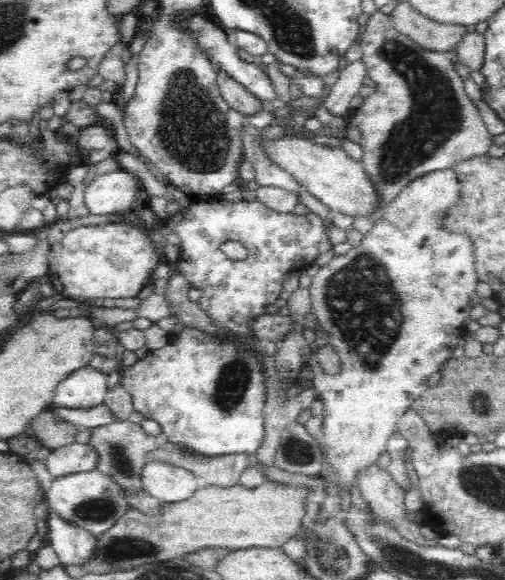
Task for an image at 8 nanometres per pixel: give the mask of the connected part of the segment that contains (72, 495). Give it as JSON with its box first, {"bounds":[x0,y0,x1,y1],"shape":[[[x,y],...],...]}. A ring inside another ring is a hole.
{"bounds":[45,468,130,537],"shape":[[[96,468],[54,479],[51,488],[45,492],[45,500],[49,510],[59,518],[88,530],[96,537],[107,532],[130,509],[121,487]]]}

